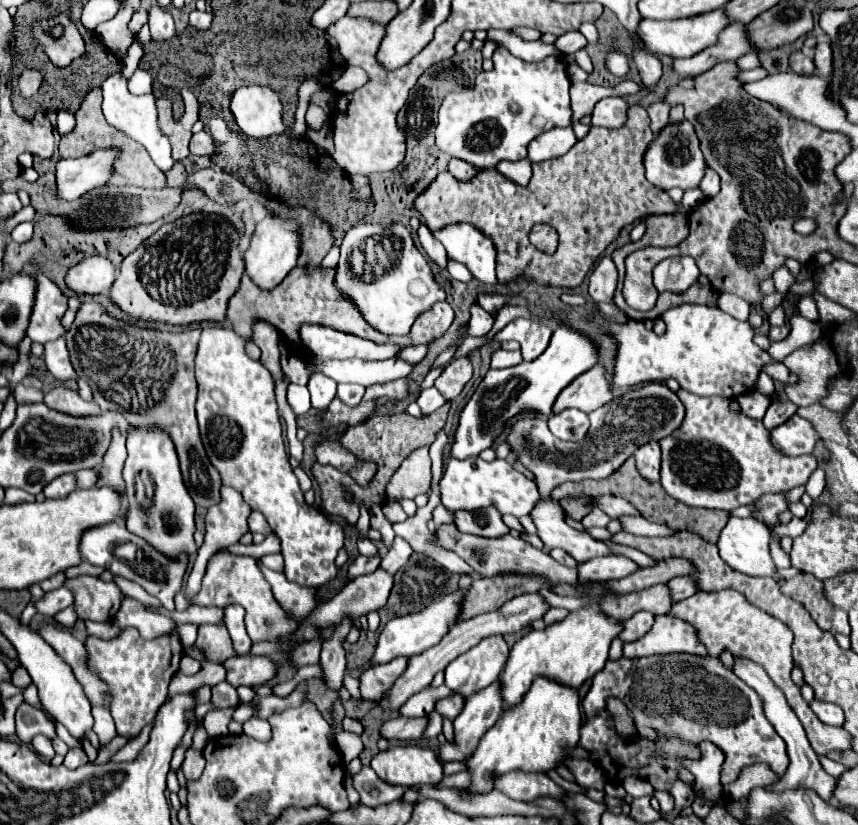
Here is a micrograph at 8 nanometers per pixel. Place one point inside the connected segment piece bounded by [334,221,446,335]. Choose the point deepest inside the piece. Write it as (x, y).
(391, 304)

